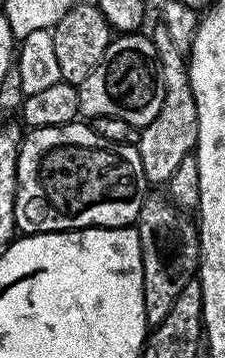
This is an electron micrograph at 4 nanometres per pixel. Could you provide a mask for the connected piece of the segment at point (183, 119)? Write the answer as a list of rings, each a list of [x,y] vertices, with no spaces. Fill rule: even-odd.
[[[157,27],[151,33],[157,54],[161,60],[163,75],[163,107],[159,115],[151,119],[139,133],[136,147],[139,159],[143,159],[143,175],[150,186],[164,186],[175,175],[175,167],[188,153],[194,152],[199,139],[199,111],[195,107],[195,95],[189,82],[189,66],[186,54],[175,47],[174,40],[164,27]]]

